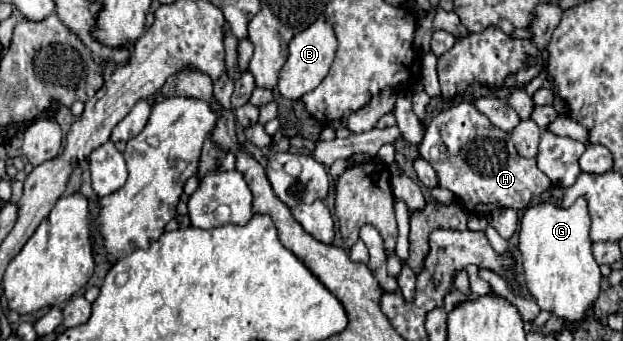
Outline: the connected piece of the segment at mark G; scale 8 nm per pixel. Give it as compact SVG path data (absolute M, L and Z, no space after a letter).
M579 198L567 210L553 206L551 202L529 206L521 218L519 250L523 258L525 282L537 306L565 322L579 322L597 300L601 282L599 264L591 254L585 198Z

